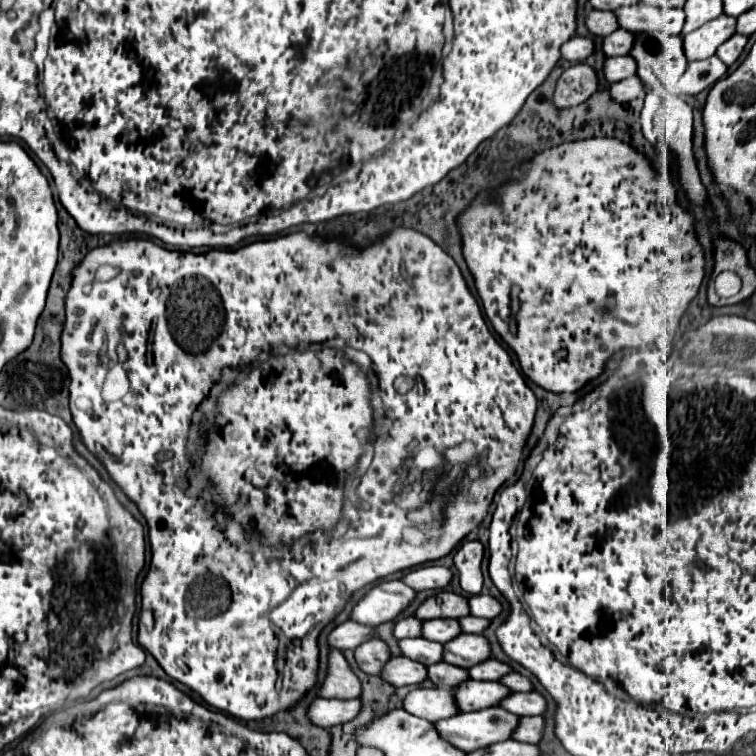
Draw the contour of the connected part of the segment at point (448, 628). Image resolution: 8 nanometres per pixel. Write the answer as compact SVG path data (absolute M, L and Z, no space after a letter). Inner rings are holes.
M430 619L422 623L422 635L428 641L448 643L452 637L460 633L460 625L456 619Z

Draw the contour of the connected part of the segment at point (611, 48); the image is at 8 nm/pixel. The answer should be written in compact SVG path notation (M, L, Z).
M616 29L616 33L610 33L602 39L602 51L606 57L628 55L630 47L632 47L632 33L624 29Z

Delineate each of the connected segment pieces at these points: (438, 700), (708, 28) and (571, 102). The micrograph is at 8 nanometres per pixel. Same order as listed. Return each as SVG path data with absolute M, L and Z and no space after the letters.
M414 689L410 691L404 701L404 711L428 719L428 721L438 721L438 717L450 717L456 715L456 705L452 705L452 693L448 689Z
M722 15L704 23L700 29L684 35L684 55L688 61L708 59L724 39L734 35L734 17Z
M576 63L560 75L554 91L554 105L560 109L576 107L584 103L598 87L598 77L594 69L586 63Z

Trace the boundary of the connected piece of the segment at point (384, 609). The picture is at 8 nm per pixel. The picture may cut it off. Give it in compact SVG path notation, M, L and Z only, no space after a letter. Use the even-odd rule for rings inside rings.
M384 581L372 587L350 611L350 619L368 627L392 621L408 603L414 599L416 591L402 581Z

